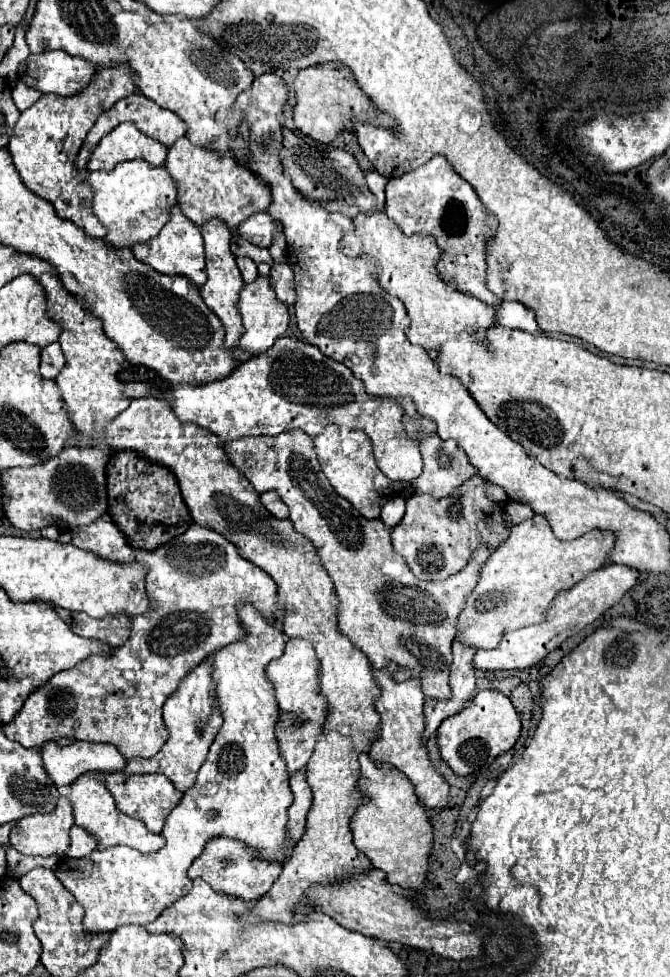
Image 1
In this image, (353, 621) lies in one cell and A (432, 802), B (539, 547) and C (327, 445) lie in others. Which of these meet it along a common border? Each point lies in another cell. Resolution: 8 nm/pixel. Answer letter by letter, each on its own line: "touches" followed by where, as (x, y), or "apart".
A: touches (387, 663)
B: touches (468, 594)
C: touches (335, 490)

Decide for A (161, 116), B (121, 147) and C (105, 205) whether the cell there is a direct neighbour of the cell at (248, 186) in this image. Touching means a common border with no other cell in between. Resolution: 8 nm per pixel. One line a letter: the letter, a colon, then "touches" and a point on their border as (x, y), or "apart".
A: touches (176, 140)
B: touches (164, 156)
C: touches (172, 181)

